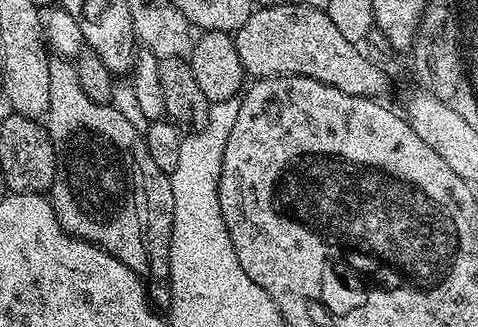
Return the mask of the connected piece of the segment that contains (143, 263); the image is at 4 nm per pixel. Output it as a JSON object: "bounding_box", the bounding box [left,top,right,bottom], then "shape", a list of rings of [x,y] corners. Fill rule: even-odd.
{"bounding_box":[46,55,148,279],"shape":[[[57,55],[49,56],[50,63],[50,107],[46,114],[46,128],[48,134],[52,136],[54,143],[54,151],[56,152],[56,178],[50,190],[50,200],[52,202],[52,210],[56,212],[58,223],[63,229],[71,235],[77,237],[80,241],[88,241],[91,245],[104,249],[110,255],[114,255],[114,259],[121,261],[126,267],[130,267],[130,271],[134,271],[137,277],[144,279],[148,275],[148,260],[146,259],[146,243],[144,242],[144,222],[142,220],[142,206],[136,195],[134,187],[134,166],[132,153],[128,153],[128,141],[132,141],[132,132],[137,126],[133,122],[128,122],[128,117],[124,113],[119,113],[116,107],[112,105],[99,105],[94,103],[94,99],[86,96],[86,91],[82,91],[82,87],[78,87],[78,71],[75,64],[67,57]]]}

